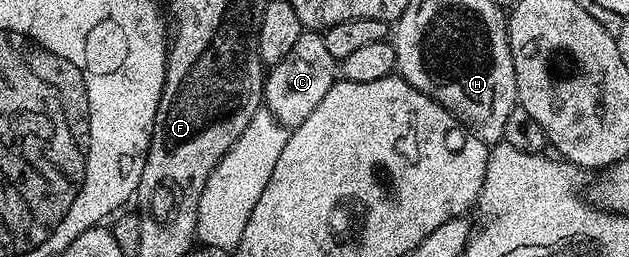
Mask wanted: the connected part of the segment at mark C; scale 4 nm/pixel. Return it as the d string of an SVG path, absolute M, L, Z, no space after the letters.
M304 31L292 51L280 59L280 63L269 66L264 77L264 105L287 131L292 131L320 107L320 99L328 95L340 73L339 62L328 55L328 47L324 47L322 33Z

